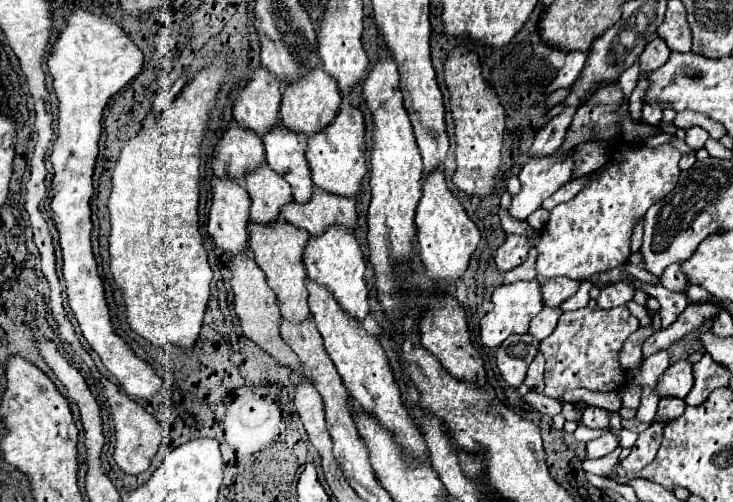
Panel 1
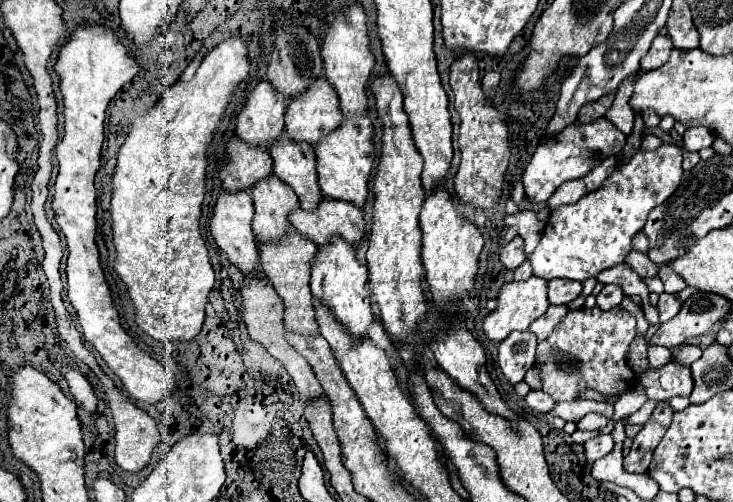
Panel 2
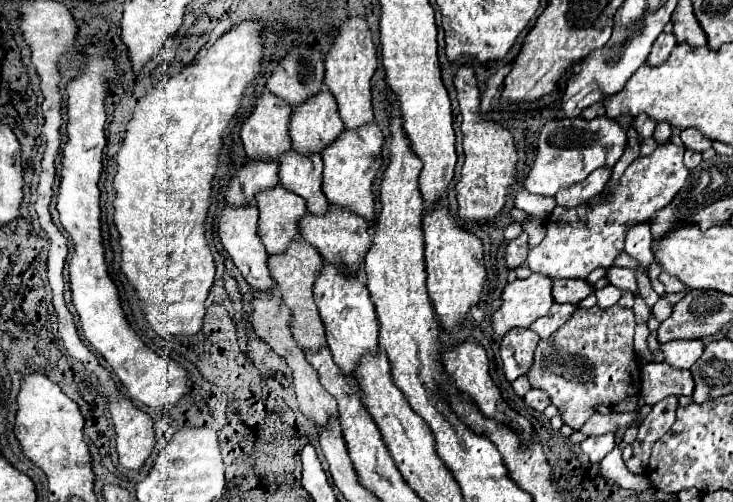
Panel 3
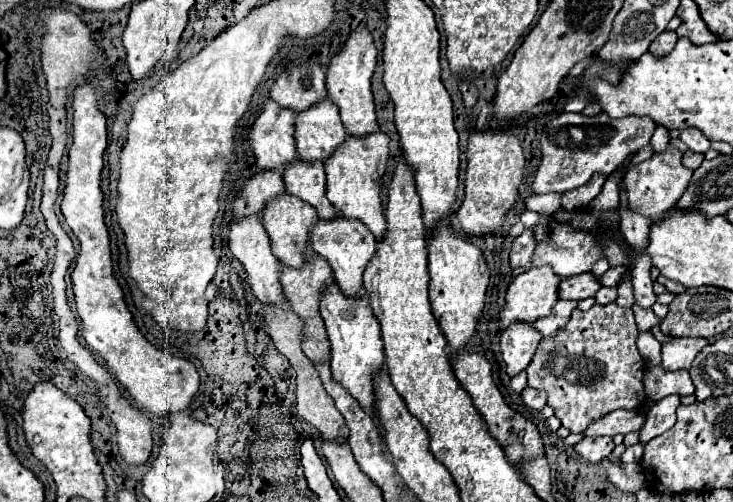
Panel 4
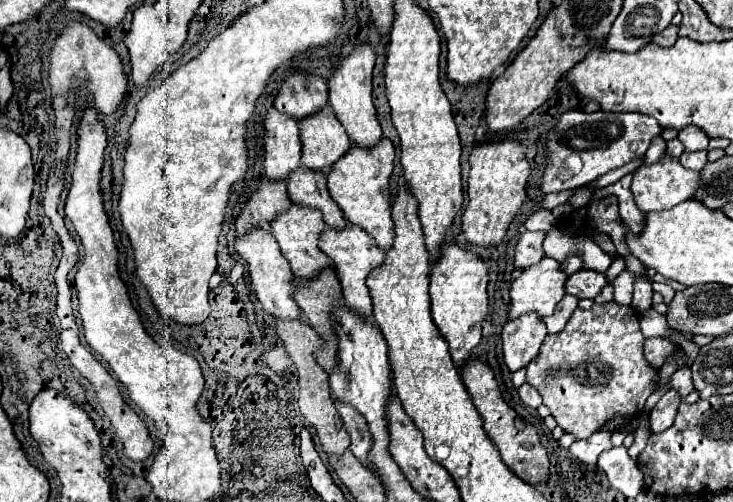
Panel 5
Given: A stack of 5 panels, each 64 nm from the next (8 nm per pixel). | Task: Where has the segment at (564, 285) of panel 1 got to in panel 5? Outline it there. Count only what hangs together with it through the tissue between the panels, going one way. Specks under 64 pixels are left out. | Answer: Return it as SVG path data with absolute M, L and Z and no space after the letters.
M582 270L582 272L576 272L568 278L566 292L580 298L580 300L582 298L596 298L606 284L608 284L606 274L594 272L594 270Z

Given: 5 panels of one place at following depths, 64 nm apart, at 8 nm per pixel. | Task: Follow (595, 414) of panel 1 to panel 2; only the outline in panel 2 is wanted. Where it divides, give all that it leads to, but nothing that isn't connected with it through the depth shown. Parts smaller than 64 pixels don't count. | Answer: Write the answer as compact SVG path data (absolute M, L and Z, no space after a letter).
M586 414L580 422L578 422L578 430L592 430L592 432L598 432L602 428L606 428L608 424L608 418L602 416L602 414Z

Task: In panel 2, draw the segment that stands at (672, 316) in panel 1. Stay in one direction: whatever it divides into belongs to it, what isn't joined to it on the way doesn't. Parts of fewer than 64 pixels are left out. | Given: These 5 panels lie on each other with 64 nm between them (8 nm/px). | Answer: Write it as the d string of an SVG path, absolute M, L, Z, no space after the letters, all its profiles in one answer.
M660 294L660 300L658 300L658 312L660 312L660 322L666 322L666 320L670 320L672 316L676 316L678 314L678 310L680 310L680 306L682 306L682 302L680 300L676 300L672 294Z

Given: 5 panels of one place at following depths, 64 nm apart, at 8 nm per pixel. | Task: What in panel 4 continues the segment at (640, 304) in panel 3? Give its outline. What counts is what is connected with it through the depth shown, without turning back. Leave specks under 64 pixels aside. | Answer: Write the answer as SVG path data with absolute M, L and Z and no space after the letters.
M634 304L633 312L635 315L635 322L640 332L650 332L654 326L660 326L660 318L654 314L652 308L640 308Z

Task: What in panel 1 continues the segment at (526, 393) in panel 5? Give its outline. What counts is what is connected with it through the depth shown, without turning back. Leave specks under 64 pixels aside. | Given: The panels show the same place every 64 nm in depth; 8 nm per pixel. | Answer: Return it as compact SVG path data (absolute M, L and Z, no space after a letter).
M528 392L528 394L524 396L524 400L526 400L534 410L538 410L538 412L542 412L542 414L548 414L548 416L554 416L554 414L558 414L558 412L562 410L562 402L560 402L560 400L552 400L552 398L548 398L546 394Z

